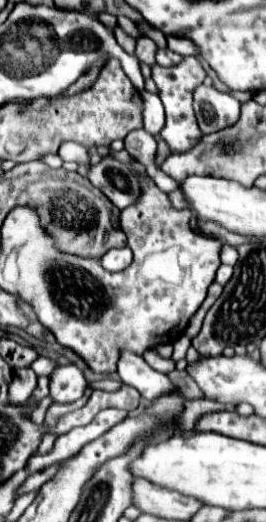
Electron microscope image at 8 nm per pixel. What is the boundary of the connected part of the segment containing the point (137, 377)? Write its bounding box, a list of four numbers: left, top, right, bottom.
[118,351,176,401]

